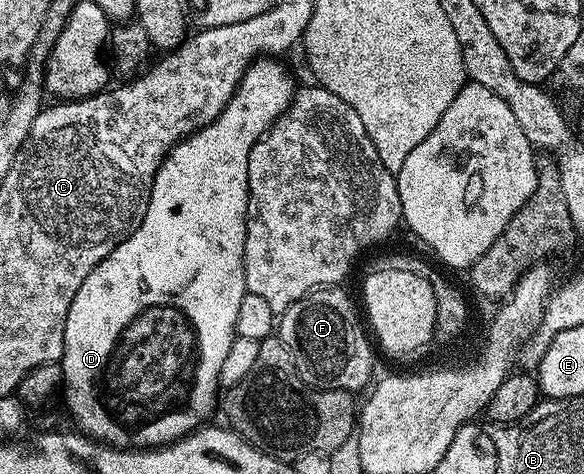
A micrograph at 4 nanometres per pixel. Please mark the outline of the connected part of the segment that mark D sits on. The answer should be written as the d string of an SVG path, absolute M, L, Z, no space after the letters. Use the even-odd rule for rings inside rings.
M263 56L249 66L224 112L212 120L195 134L189 134L183 142L178 142L170 149L166 159L156 172L156 180L152 184L150 207L136 232L119 244L92 272L88 272L88 280L80 284L80 292L76 292L76 300L72 300L72 308L68 308L68 320L64 324L64 352L62 353L62 386L66 390L66 406L74 417L79 431L88 438L96 438L100 442L119 448L157 448L177 442L185 434L190 434L199 426L205 426L214 414L214 405L220 402L221 369L228 350L235 340L236 311L240 308L240 300L246 295L246 277L244 276L244 240L246 239L246 209L250 203L248 188L248 156L263 134L282 117L290 107L294 98L296 83L290 79L290 70L274 56Z

